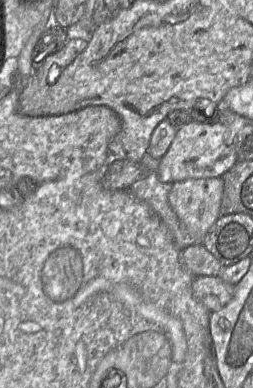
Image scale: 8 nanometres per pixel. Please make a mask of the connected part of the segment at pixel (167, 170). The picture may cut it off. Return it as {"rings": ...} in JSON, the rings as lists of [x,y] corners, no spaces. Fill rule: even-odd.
{"rings":[[[192,121],[176,130],[165,155],[159,160],[159,181],[167,184],[188,179],[221,177],[237,161],[234,148],[226,142],[226,128],[222,122],[204,124]]]}

